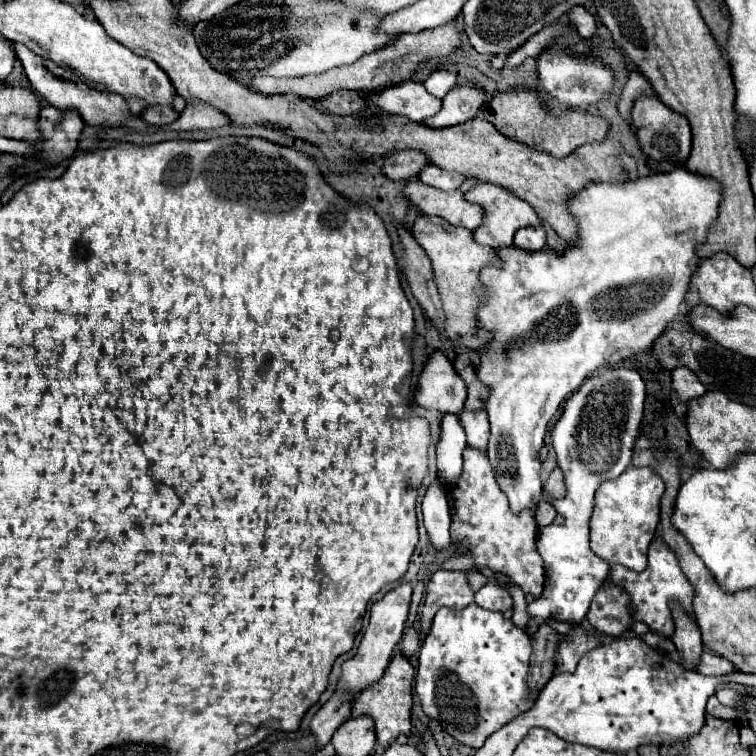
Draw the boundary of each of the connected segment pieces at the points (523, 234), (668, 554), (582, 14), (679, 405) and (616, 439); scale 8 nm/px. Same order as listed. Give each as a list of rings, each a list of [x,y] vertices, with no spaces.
[[[524,227],[524,229],[516,231],[516,235],[514,235],[514,247],[526,249],[530,253],[534,253],[538,249],[544,249],[546,247],[544,227]]]
[[[656,537],[650,545],[648,551],[648,567],[642,573],[630,571],[624,565],[612,565],[612,583],[622,583],[626,593],[630,595],[630,607],[632,607],[632,617],[636,621],[646,623],[654,633],[672,637],[674,631],[674,621],[670,615],[670,601],[678,601],[680,607],[692,615],[692,599],[694,599],[694,587],[686,579],[684,571],[680,569],[676,553],[664,543],[660,537]]]
[[[574,7],[568,13],[568,17],[574,23],[574,27],[582,39],[592,39],[592,35],[596,33],[596,21],[594,21],[592,13],[588,13],[584,7]]]
[[[676,367],[672,371],[672,407],[678,417],[686,417],[688,401],[704,395],[704,385],[696,379],[696,375],[688,367]]]
[[[626,367],[606,369],[584,381],[566,401],[564,413],[552,429],[552,447],[566,483],[566,497],[552,501],[552,505],[564,517],[564,523],[538,531],[538,553],[544,561],[546,583],[542,595],[528,605],[534,619],[548,617],[554,621],[582,623],[596,591],[608,579],[610,565],[590,549],[588,521],[594,509],[596,489],[604,481],[616,479],[630,465],[642,421],[644,397],[646,387],[638,371]]]

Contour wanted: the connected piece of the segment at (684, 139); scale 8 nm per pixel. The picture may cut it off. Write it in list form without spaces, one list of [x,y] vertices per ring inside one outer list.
[[[656,95],[636,99],[634,109],[632,109],[632,125],[640,141],[640,147],[648,157],[656,161],[672,161],[672,163],[684,163],[688,159],[690,147],[692,147],[692,133],[690,133],[688,119],[672,111]]]

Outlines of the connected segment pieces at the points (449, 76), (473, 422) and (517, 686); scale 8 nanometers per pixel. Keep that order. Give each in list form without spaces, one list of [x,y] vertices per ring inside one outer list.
[[[434,71],[434,73],[430,73],[430,77],[424,81],[424,87],[428,87],[428,91],[432,93],[432,95],[436,95],[436,97],[444,97],[448,91],[450,91],[450,87],[454,87],[454,85],[458,85],[458,77],[454,75],[454,73],[450,73],[450,71]]]
[[[462,409],[458,413],[458,419],[460,419],[460,425],[464,425],[468,447],[486,453],[486,449],[488,449],[488,437],[490,437],[490,427],[488,427],[488,415],[486,415],[486,411],[484,409],[480,409],[480,411]]]
[[[470,603],[462,611],[442,607],[434,617],[432,629],[422,643],[418,657],[416,693],[424,713],[430,719],[436,719],[458,743],[480,749],[494,731],[534,705],[530,697],[532,693],[528,691],[530,655],[532,643],[526,629],[516,627],[512,619],[506,619],[500,611],[488,611],[478,603]]]

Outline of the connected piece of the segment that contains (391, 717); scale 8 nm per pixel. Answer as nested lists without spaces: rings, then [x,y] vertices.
[[[396,653],[386,667],[386,673],[382,679],[364,689],[352,703],[352,717],[368,715],[374,719],[376,727],[376,737],[382,749],[390,747],[392,741],[398,739],[398,735],[410,735],[410,709],[412,709],[412,679],[414,679],[414,669],[408,663],[408,659],[402,653]]]

